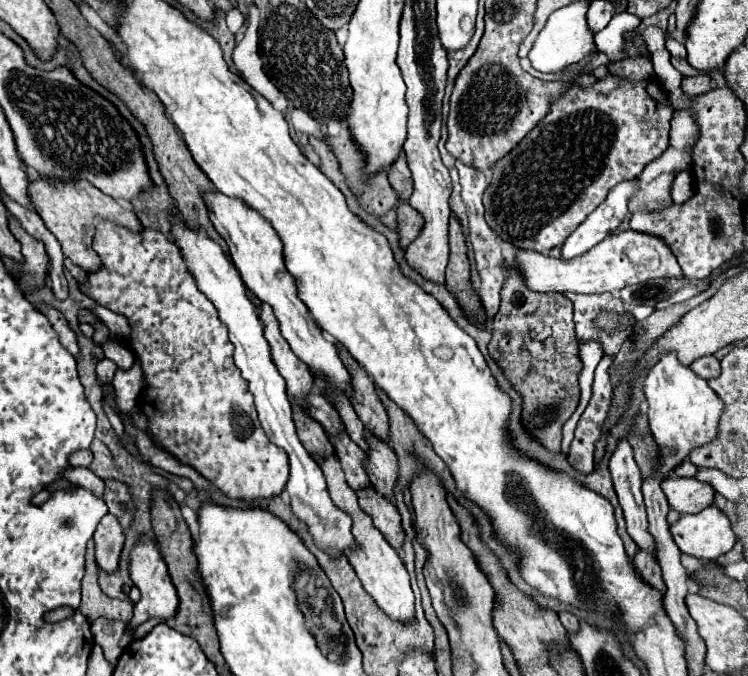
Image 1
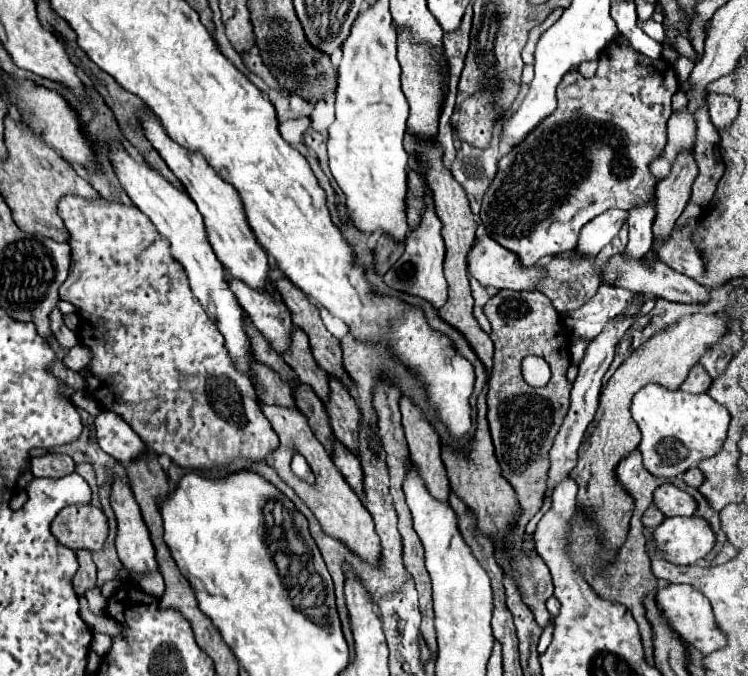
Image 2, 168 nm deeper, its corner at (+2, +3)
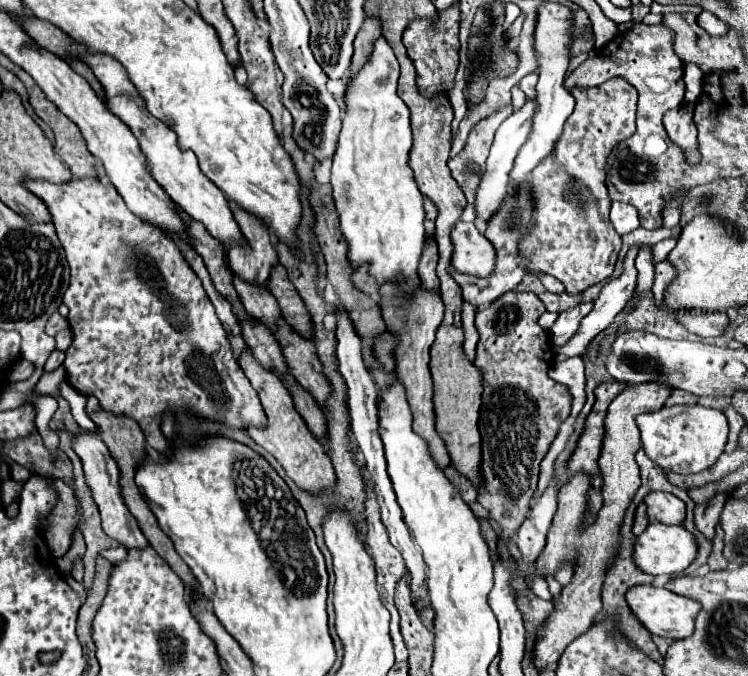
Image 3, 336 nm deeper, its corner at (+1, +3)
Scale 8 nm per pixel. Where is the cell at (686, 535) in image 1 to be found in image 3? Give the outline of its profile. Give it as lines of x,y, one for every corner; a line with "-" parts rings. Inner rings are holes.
649,522
649,526
635,538
633,544
633,562
645,574
681,574
695,558
697,544
695,538
679,524
679,526
663,526
657,522

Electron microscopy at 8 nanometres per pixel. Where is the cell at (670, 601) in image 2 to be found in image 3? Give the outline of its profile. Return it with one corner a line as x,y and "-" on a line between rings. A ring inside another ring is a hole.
641,584
641,586
633,586
625,592
629,610
635,612
637,620
655,636
669,636
673,640
685,638
687,634
691,634
693,626
695,626
695,614
699,612
699,604
695,604
695,600
687,600
685,596
673,594
667,588
657,588
653,584

